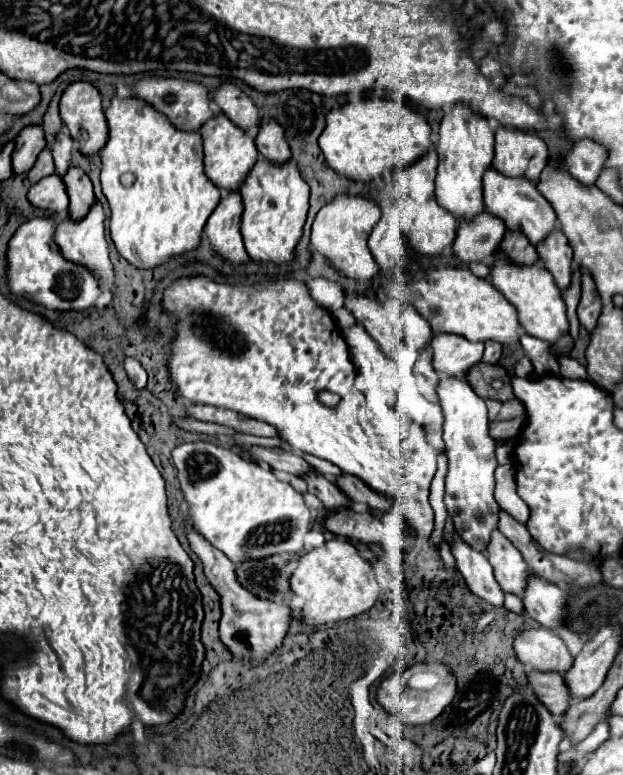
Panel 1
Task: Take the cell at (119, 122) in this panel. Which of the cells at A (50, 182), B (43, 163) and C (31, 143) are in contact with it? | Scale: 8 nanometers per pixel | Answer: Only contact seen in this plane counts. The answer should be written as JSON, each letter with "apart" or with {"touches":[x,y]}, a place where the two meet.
{"A":"apart","B":"apart","C":"apart"}

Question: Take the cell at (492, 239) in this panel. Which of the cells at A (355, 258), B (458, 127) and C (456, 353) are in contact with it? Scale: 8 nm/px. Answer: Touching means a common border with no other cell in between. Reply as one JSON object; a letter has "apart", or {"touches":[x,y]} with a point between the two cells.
{"A":"apart","B":{"touches":[473,216]},"C":"apart"}

